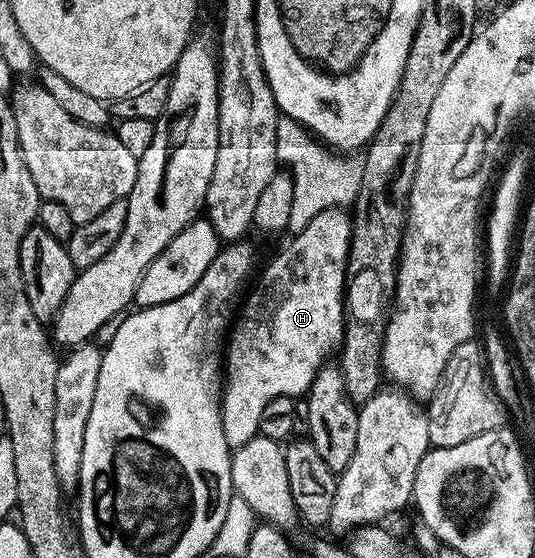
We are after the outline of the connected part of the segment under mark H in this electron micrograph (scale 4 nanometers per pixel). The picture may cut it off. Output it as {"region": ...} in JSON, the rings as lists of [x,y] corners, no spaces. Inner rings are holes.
{"region":[[[343,209],[319,213],[305,229],[294,232],[290,238],[291,244],[264,269],[259,280],[254,280],[225,343],[225,386],[221,406],[225,441],[233,449],[259,435],[261,409],[265,409],[269,401],[306,396],[317,373],[330,360],[327,358],[331,354],[332,358],[343,342],[351,215]]]}

